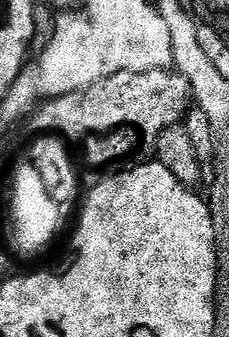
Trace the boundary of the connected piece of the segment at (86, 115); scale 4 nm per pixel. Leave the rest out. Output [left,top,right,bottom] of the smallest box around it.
[27,69,190,171]

